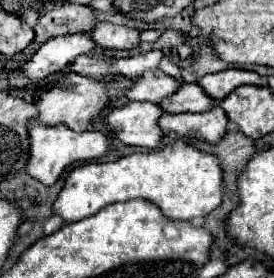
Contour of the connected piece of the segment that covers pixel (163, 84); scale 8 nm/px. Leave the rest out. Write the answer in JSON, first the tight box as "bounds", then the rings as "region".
{"bounds":[128,72,182,102],"region":[[[146,72],[138,82],[134,82],[132,92],[128,92],[128,100],[138,100],[138,102],[160,102],[170,98],[172,94],[178,92],[182,86],[182,80],[160,72]]]}

